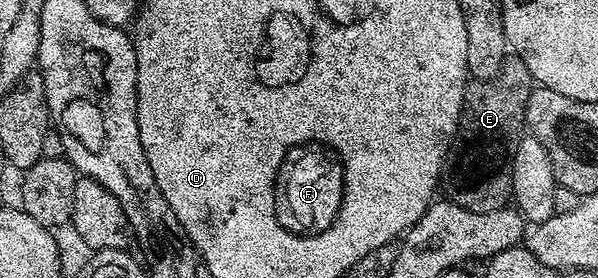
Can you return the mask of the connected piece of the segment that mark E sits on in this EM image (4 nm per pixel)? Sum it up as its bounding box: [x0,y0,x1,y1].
[439,56,534,214]

